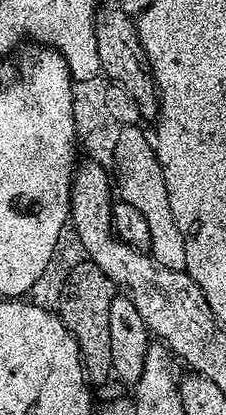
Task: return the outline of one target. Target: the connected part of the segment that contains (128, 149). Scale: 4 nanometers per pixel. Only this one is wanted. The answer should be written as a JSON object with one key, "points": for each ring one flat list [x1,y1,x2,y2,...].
{"points":[[123,125,118,136,113,163,118,163,118,180,116,176,116,192,121,203,136,206,144,219,148,221,150,246,148,255,162,267,169,270,186,271,184,258,184,238,180,234,180,226,176,226,176,218,172,218,172,206,168,202,168,186,164,186,164,174,158,161,155,145,140,130,139,125]]}

